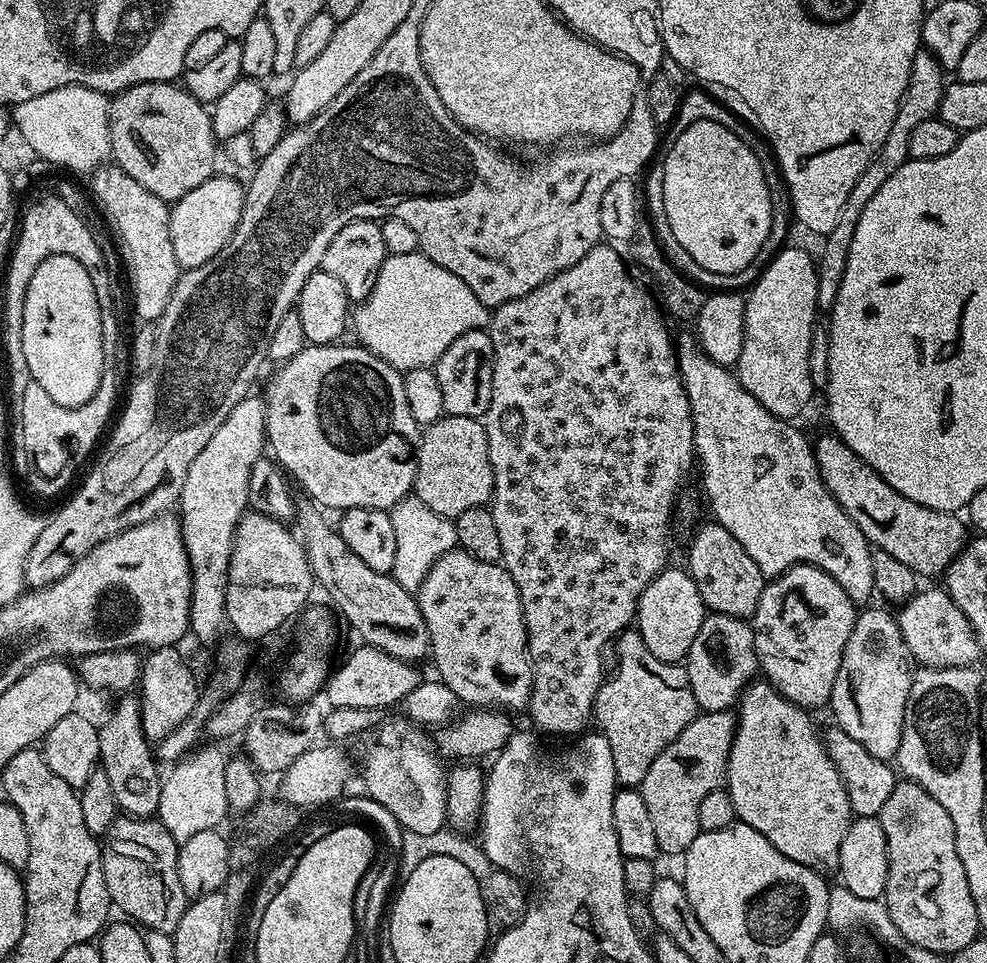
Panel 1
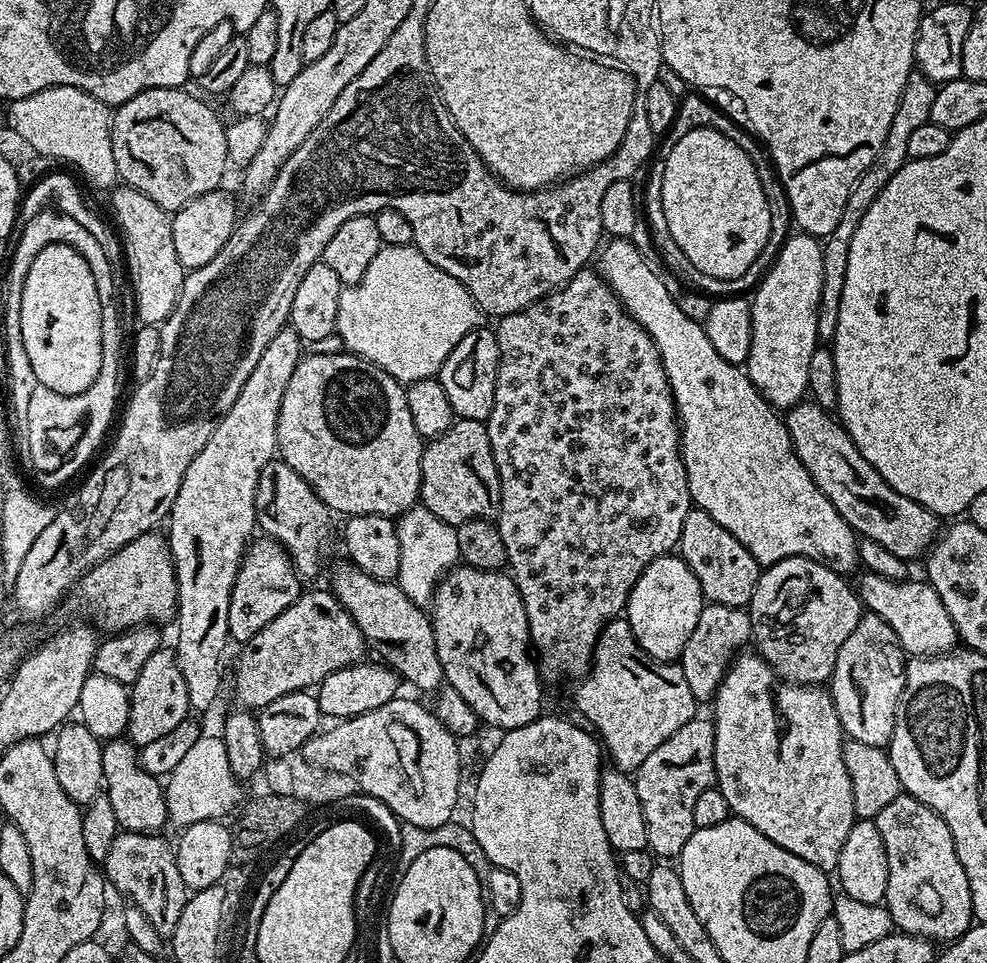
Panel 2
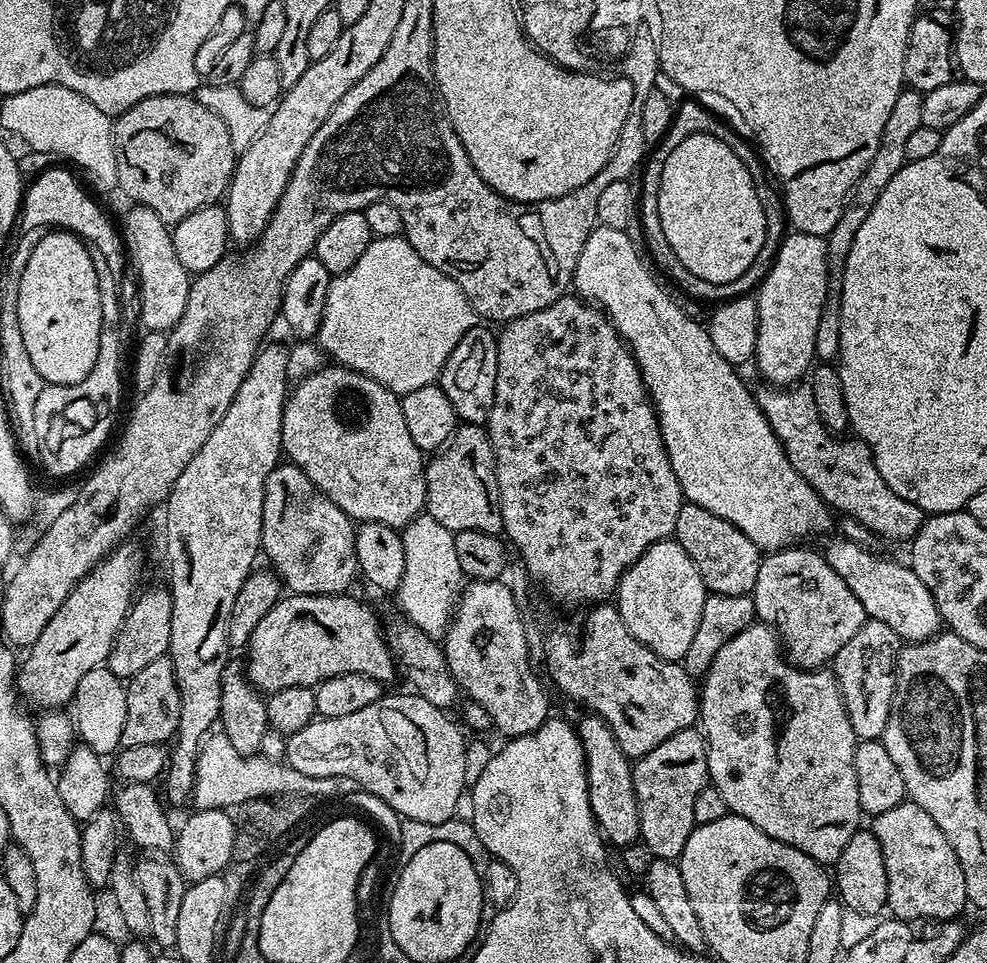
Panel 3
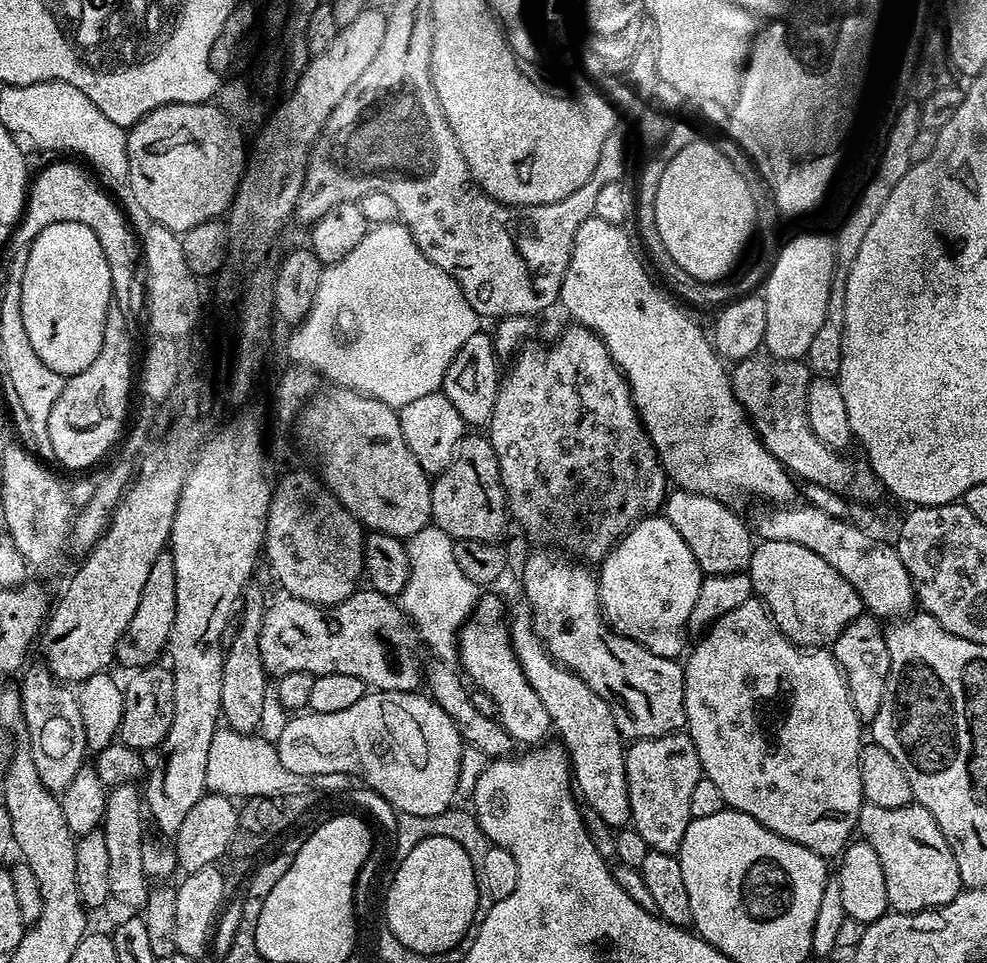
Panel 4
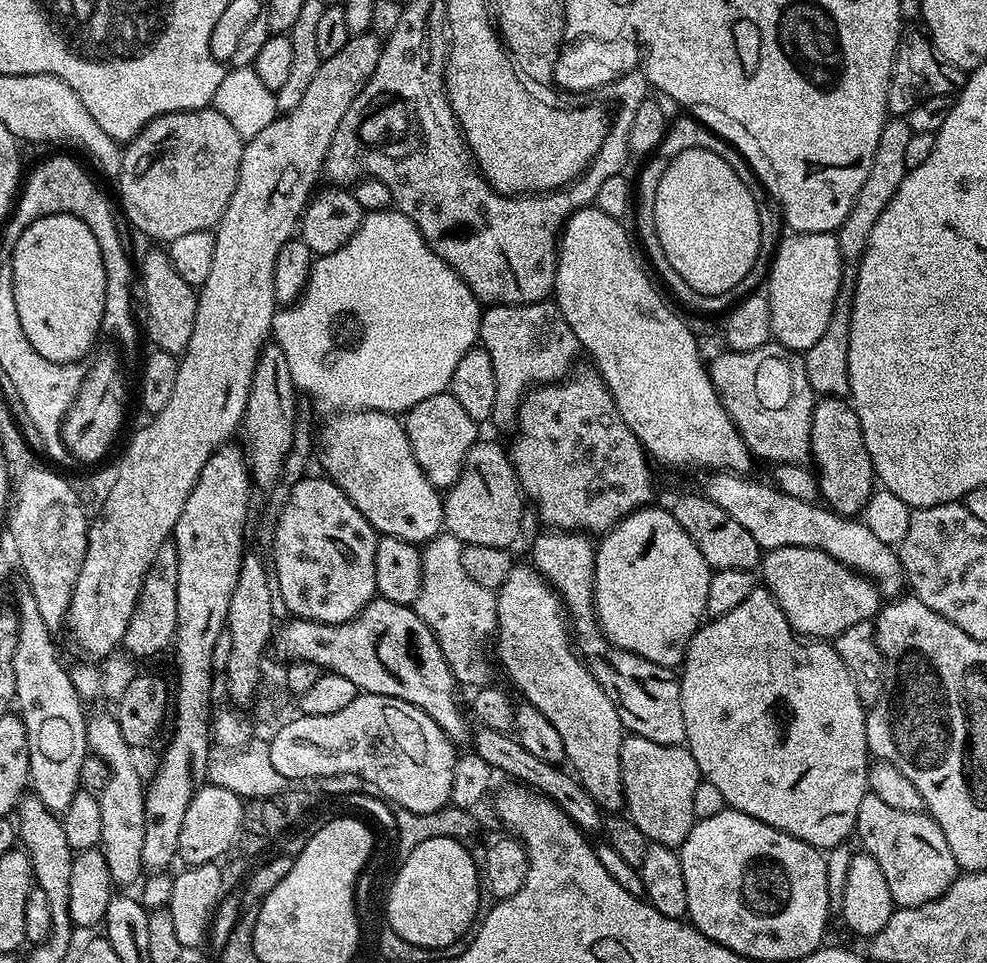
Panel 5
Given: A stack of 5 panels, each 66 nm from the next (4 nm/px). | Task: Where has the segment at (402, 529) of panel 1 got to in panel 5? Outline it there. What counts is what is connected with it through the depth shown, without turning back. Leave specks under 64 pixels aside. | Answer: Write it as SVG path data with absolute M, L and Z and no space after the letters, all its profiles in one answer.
M441 530L433 540L423 545L420 561L422 562L422 586L414 605L416 613L430 626L438 646L442 646L442 654L456 675L457 685L472 684L471 686L484 686L488 680L488 652L484 646L489 645L490 637L496 630L496 592L486 586L478 586L466 569L462 566L462 550L465 544L454 534Z

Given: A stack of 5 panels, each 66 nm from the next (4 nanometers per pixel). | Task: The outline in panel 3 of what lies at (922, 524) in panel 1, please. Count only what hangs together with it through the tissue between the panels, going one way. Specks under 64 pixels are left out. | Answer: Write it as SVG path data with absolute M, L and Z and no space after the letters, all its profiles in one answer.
M807 383L763 387L757 387L754 395L762 414L766 414L766 422L770 422L778 442L782 442L782 450L786 450L790 466L794 466L794 470L810 482L829 509L836 511L837 508L840 516L862 522L862 526L879 536L881 541L911 541L922 523L921 510L914 506L914 502L898 498L898 494L886 486L882 474L878 474L878 466L872 460L872 451L863 440L840 440L844 438L829 432L822 418L818 418L818 406L814 406L814 394Z

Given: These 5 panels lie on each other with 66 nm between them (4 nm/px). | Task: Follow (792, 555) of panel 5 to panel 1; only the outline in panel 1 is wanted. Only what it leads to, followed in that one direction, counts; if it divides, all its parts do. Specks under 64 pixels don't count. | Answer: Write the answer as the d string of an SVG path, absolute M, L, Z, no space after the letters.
M796 564L790 570L786 570L780 576L769 579L764 585L762 594L758 598L758 606L756 613L750 618L752 625L752 633L754 634L754 650L756 651L756 663L759 671L762 673L763 679L771 684L776 691L786 697L790 702L794 702L800 708L809 710L817 710L829 703L832 699L832 691L834 690L834 678L838 678L838 666L842 666L842 654L846 642L850 638L850 630L854 630L854 622L858 615L857 605L848 597L846 590L842 590L842 586L838 586L838 582L834 582L834 578L830 578L830 574L826 574L820 568L815 568L813 564Z

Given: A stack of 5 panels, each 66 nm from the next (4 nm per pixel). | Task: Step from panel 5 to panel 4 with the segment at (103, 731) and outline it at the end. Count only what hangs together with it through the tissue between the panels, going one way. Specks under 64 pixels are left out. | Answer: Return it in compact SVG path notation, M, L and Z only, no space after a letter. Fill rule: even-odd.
M135 783L119 784L108 792L108 801L104 807L102 831L106 838L108 852L108 873L110 873L110 897L117 900L128 910L143 909L148 901L150 882L142 867L142 844L146 839L142 815L142 792ZM140 812L141 816L140 817Z

